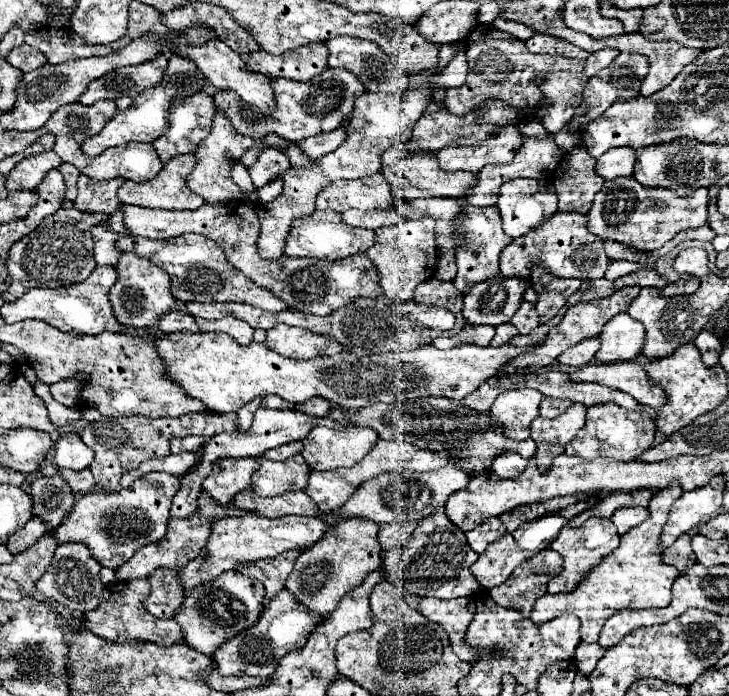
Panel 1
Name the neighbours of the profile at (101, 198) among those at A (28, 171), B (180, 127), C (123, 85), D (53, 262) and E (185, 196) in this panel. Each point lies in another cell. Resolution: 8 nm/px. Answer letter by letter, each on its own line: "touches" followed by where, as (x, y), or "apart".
A: apart
B: apart
C: apart
D: touches (90, 212)
E: touches (117, 192)

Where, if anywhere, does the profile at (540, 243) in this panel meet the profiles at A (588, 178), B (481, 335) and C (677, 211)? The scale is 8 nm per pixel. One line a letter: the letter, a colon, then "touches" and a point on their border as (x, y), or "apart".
A: touches (573, 211)
B: apart
C: touches (590, 231)

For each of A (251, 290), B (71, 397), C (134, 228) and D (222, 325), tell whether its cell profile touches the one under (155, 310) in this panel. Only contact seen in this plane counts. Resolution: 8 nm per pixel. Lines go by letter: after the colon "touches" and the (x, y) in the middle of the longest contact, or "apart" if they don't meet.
A: touches (155, 265)
B: apart
C: apart
D: apart

